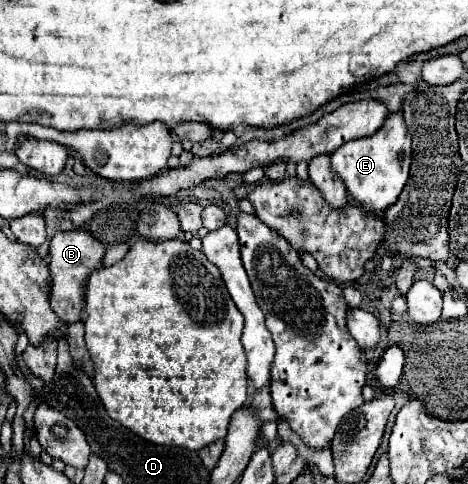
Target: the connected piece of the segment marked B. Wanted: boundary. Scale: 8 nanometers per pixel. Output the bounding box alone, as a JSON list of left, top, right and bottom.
[50,231,104,323]

